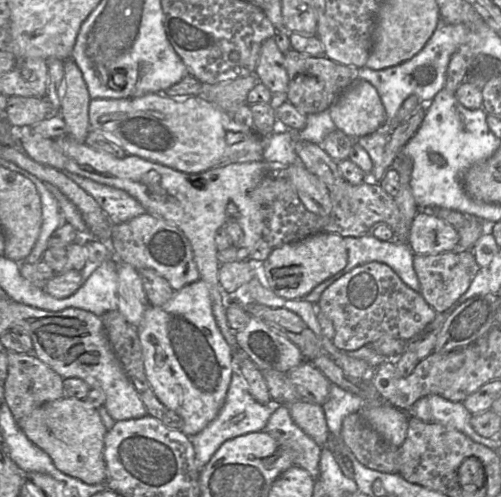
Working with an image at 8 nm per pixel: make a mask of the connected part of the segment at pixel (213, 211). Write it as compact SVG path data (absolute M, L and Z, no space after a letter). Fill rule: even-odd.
M31 128L16 129L16 132L19 148L33 161L124 190L144 207L146 213L181 229L193 249L200 279L209 287L212 312L217 326L226 342L237 351L236 335L230 328L226 315L228 297L220 287L218 274L222 264L248 260L256 243L263 239L263 207L250 198L250 192L263 178L278 173L273 166L266 161L246 161L189 174L135 155L128 154L119 159L70 137L44 138ZM232 220L240 225L243 239L237 245L231 244L227 249L218 251L215 234Z

